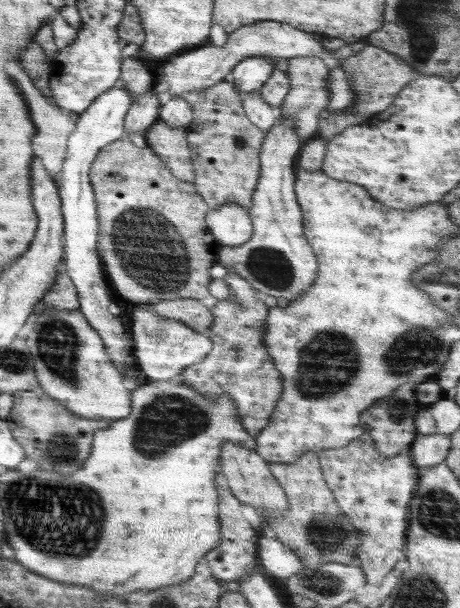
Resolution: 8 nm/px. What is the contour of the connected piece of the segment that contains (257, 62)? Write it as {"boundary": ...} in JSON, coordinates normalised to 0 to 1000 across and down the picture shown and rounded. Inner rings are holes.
{"boundary":[[[585,92],[537,94],[507,110],[498,125],[500,137],[515,143],[524,156],[559,150],[589,127],[591,110],[593,104],[585,100]]]}

